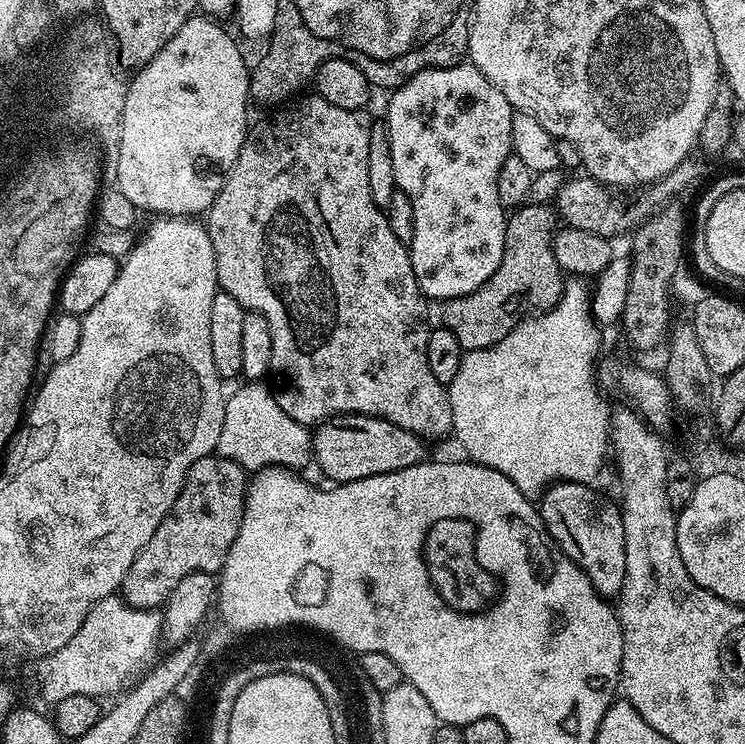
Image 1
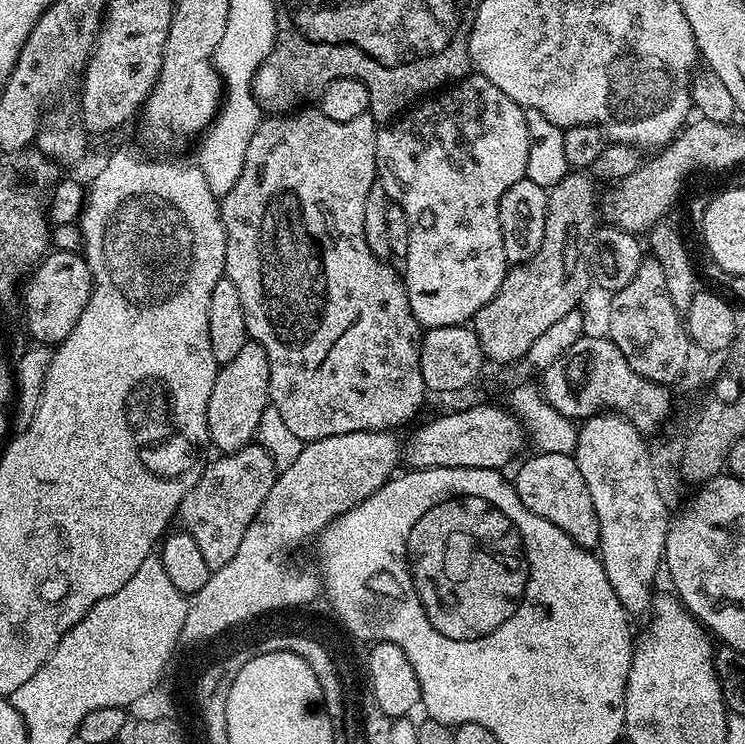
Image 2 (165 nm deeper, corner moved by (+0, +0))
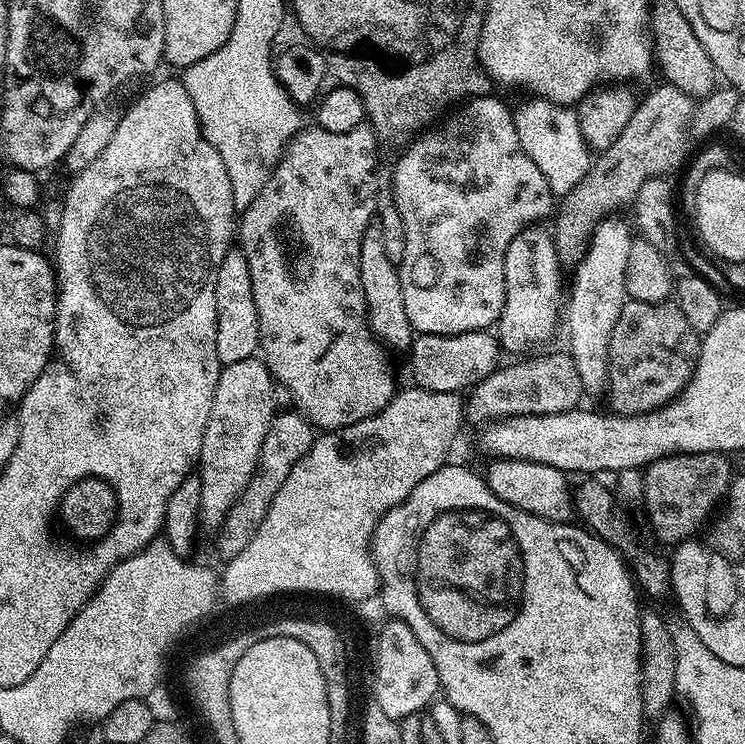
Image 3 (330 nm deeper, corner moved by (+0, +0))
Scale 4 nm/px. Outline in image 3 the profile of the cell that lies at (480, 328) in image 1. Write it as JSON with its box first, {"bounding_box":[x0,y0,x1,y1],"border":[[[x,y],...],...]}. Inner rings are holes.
{"bounding_box":[554,82,693,265],"border":[[[660,82],[645,100],[643,97],[637,103],[630,122],[626,122],[626,130],[618,134],[614,146],[595,157],[586,178],[582,178],[582,182],[578,182],[578,186],[563,197],[561,204],[564,205],[561,208],[559,205],[555,213],[554,239],[561,265],[579,264],[597,224],[609,214],[619,213],[623,204],[624,207],[631,205],[642,182],[655,176],[667,177],[672,174],[668,172],[674,171],[683,162],[690,139],[693,107],[692,97],[667,82]]]}

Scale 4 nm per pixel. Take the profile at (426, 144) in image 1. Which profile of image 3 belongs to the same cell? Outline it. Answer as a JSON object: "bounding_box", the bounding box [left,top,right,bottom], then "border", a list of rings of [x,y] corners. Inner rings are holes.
{"bounding_box":[392,94,554,335],"border":[[[496,94],[477,96],[461,103],[451,114],[445,115],[435,126],[416,137],[407,148],[399,153],[400,161],[392,172],[392,196],[398,214],[402,214],[402,226],[406,226],[406,254],[400,263],[400,281],[402,282],[402,299],[406,302],[406,318],[410,318],[413,333],[426,335],[460,335],[463,332],[482,332],[491,329],[497,323],[504,309],[504,259],[506,246],[533,222],[544,222],[554,212],[554,197],[542,170],[530,162],[522,142],[518,142],[516,116]]]}

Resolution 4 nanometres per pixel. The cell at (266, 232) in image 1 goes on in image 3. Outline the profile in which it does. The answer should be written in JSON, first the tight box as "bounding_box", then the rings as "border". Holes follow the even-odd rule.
{"bounding_box":[238,123,398,430],"border":[[[367,123],[354,126],[354,130],[346,130],[346,134],[330,134],[330,130],[322,130],[318,126],[301,127],[293,140],[284,149],[284,155],[276,163],[272,176],[262,186],[258,198],[243,209],[238,220],[238,246],[246,254],[246,262],[250,265],[250,286],[254,286],[254,307],[258,310],[258,330],[260,331],[259,355],[262,357],[268,372],[276,384],[286,386],[290,390],[293,405],[303,412],[305,418],[320,430],[345,428],[354,422],[362,422],[378,410],[382,410],[392,401],[398,391],[396,376],[383,356],[382,345],[372,335],[368,325],[366,298],[362,294],[362,274],[358,274],[358,254],[362,250],[362,234],[366,234],[366,226],[374,222],[378,212],[376,204],[376,148],[378,141]]]}

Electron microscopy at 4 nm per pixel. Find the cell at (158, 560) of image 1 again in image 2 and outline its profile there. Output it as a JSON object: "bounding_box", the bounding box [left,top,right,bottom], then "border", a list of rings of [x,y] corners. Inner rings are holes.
{"bounding_box":[178,442,278,570],"border":[[[255,442],[237,452],[220,454],[215,458],[217,460],[209,459],[205,463],[204,473],[198,478],[194,490],[190,490],[186,498],[182,498],[178,513],[179,527],[190,533],[194,542],[198,542],[198,550],[202,550],[202,558],[206,558],[206,562],[214,570],[226,566],[226,562],[230,562],[230,558],[238,554],[238,546],[242,546],[242,538],[250,522],[254,522],[254,514],[258,514],[262,502],[266,502],[266,494],[270,494],[270,486],[274,486],[278,475],[276,463],[270,458],[268,451]]]}

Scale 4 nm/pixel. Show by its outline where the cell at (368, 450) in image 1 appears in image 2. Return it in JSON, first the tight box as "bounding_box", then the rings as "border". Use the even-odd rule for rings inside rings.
{"bounding_box":[402,404,526,469],"border":[[[476,404],[461,412],[448,412],[437,420],[428,420],[409,440],[402,444],[402,460],[409,469],[417,468],[494,468],[507,469],[507,464],[526,448],[526,429],[511,411],[495,408],[492,404]]]}

